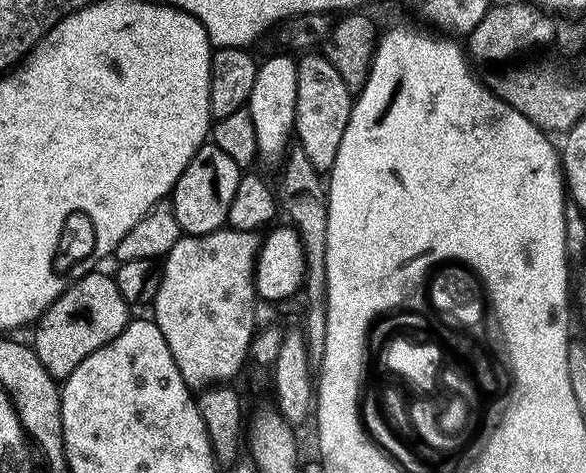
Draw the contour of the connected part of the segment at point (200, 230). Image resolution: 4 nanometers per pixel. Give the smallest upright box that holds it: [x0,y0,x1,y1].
[169,142,241,235]

